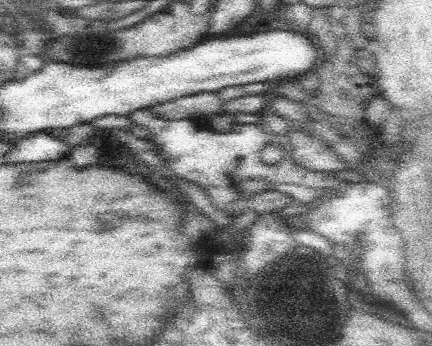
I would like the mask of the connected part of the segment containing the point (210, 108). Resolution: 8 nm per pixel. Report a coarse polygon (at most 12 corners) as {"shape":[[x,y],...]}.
{"shape":[[217,92],[187,95],[145,109],[167,120],[222,112]]}

